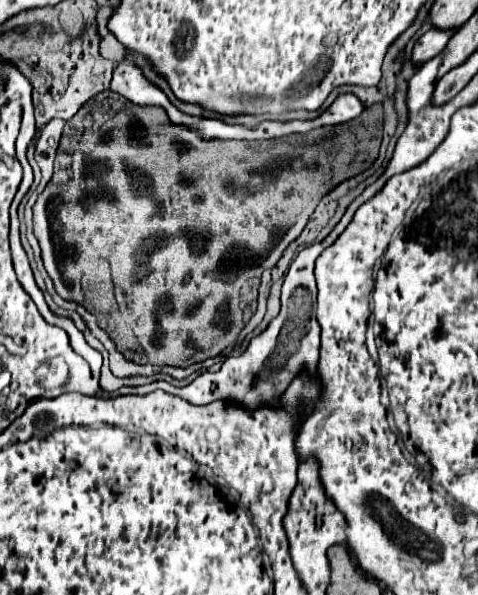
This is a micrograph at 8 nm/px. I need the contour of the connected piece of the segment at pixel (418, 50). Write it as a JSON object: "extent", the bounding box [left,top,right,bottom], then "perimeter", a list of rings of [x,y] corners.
{"extent":[413,28,459,64],"perimeter":[[[431,28],[429,32],[425,32],[425,34],[417,40],[417,44],[415,44],[415,48],[413,48],[413,60],[419,62],[419,64],[423,64],[423,62],[427,62],[429,58],[437,56],[437,54],[447,46],[447,42],[451,40],[451,36],[453,36],[457,30],[459,30],[459,28],[447,28],[447,30]]]}

